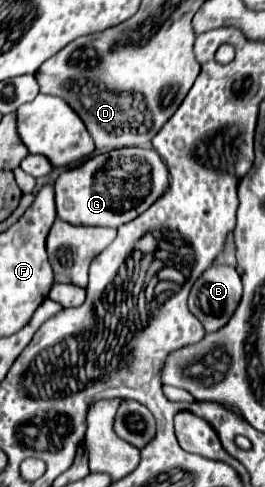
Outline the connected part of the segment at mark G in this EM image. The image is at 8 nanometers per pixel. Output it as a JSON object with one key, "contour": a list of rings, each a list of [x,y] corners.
{"contour":[[[125,147],[87,159],[83,165],[67,169],[55,181],[55,201],[59,219],[71,225],[121,227],[147,211],[167,189],[167,165],[153,149]]]}

